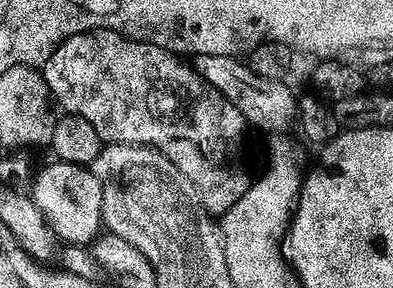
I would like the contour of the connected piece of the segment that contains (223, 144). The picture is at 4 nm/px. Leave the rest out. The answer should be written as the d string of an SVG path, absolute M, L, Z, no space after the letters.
M99 29L68 37L52 53L52 57L48 57L45 63L41 64L40 70L44 81L48 85L53 102L59 108L62 106L61 110L63 112L79 115L84 117L84 121L89 121L92 124L92 129L96 129L96 133L100 133L103 144L137 143L158 148L163 155L168 157L168 161L172 161L172 165L176 165L176 169L180 169L180 173L184 173L184 177L188 177L188 181L192 181L192 185L198 191L202 208L206 210L207 215L211 217L225 215L228 209L232 209L232 205L236 205L236 201L240 201L240 197L244 197L244 193L248 193L252 182L252 174L250 175L250 167L246 164L246 131L248 132L248 124L244 113L240 113L240 109L236 109L236 105L232 105L232 101L228 101L228 97L224 97L212 85L208 85L208 81L204 81L204 77L200 77L200 73L196 73L193 66L183 56L175 55L173 51L164 49L155 43L130 39L126 35L121 35L119 31Z

